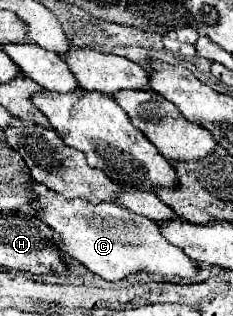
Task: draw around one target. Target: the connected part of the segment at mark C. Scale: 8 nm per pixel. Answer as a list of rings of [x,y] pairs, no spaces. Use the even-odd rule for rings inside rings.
[[[49,190],[49,194],[37,196],[35,202],[39,204],[39,212],[35,214],[35,218],[45,222],[51,230],[59,234],[59,250],[109,282],[119,282],[127,274],[139,270],[161,272],[167,276],[177,274],[183,278],[189,278],[197,272],[193,260],[187,258],[187,254],[177,250],[175,246],[171,246],[159,234],[157,222],[133,214],[129,208],[123,208],[115,202],[91,204],[83,198],[67,200],[53,190]]]

